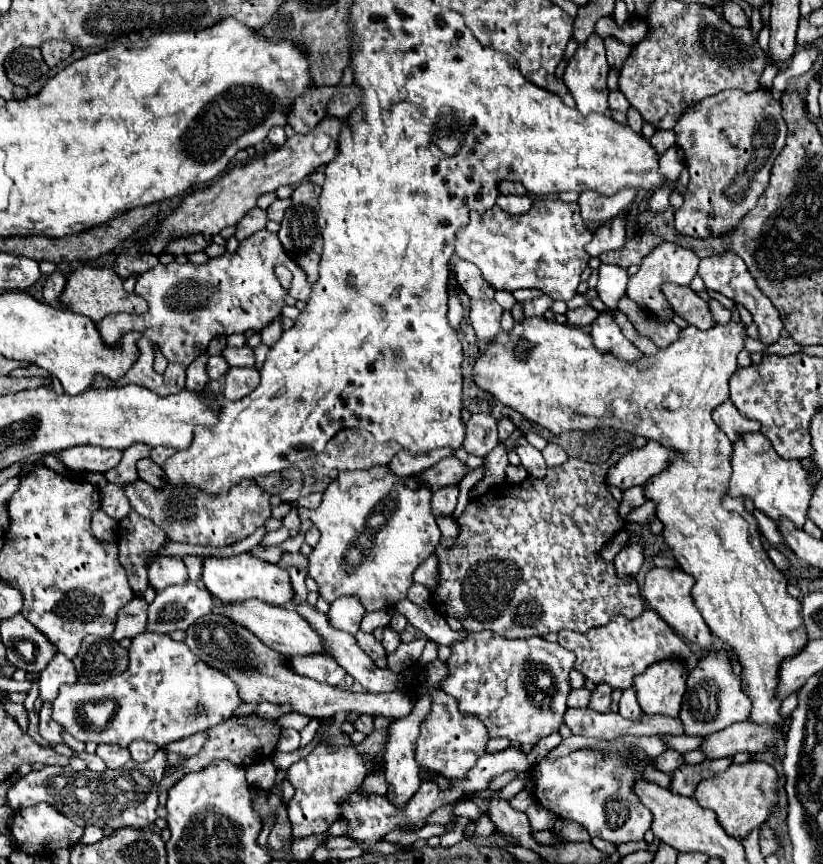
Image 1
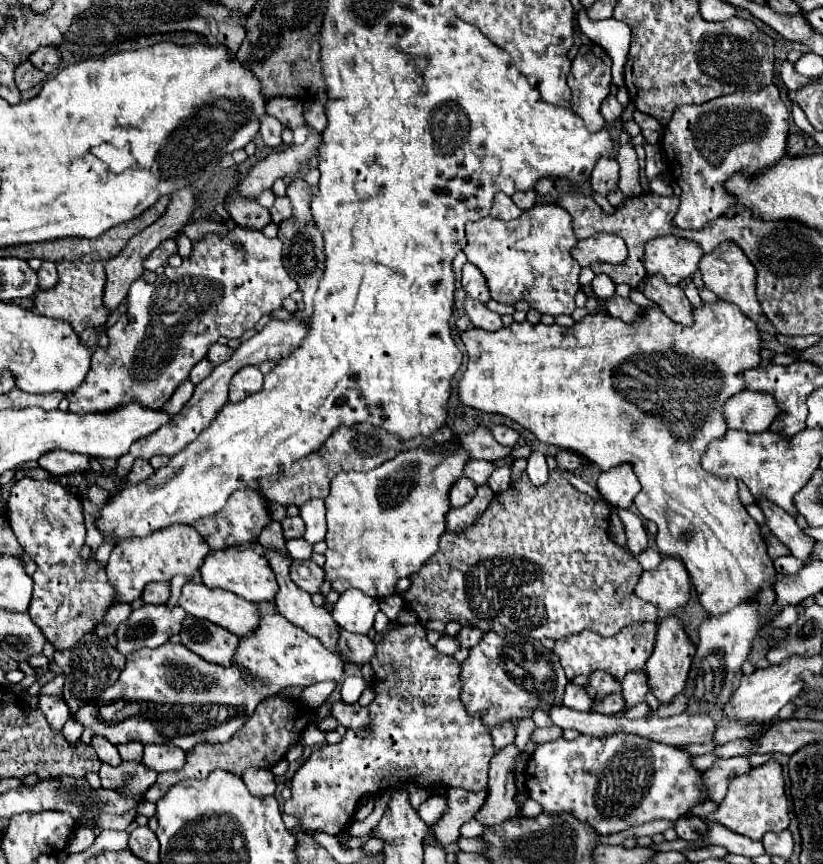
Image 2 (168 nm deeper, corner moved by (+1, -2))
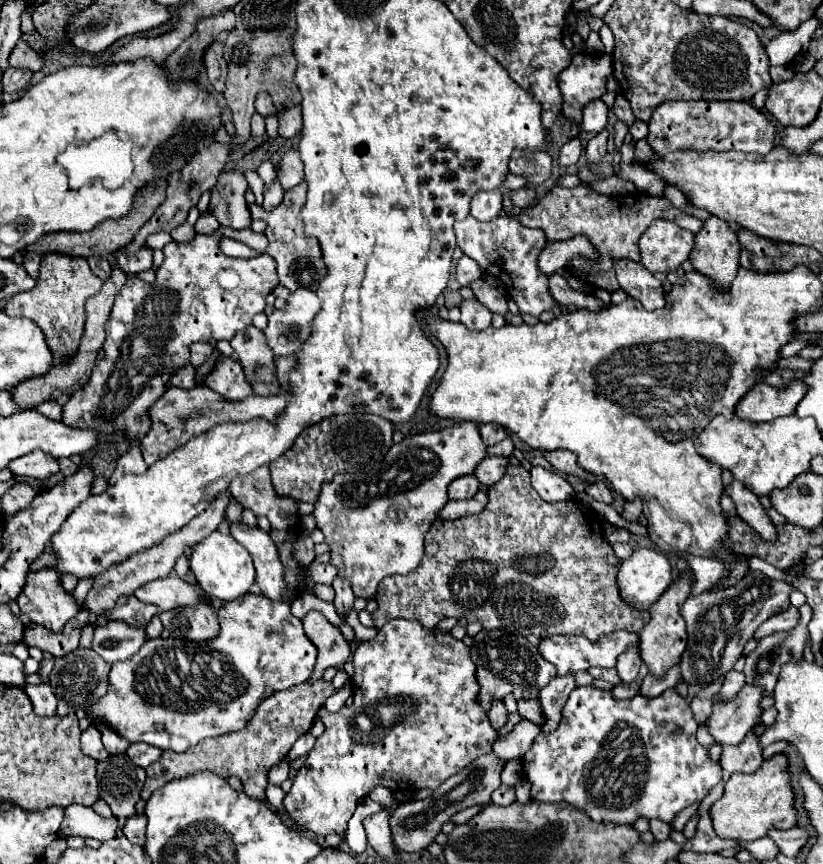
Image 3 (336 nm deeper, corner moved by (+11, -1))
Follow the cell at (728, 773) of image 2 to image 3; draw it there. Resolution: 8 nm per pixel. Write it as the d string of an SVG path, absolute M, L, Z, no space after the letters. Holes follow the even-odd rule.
M752 728L748 736L738 746L724 746L720 764L724 770L724 780L730 778L734 772L756 772L762 766L762 748L758 744L758 736Z

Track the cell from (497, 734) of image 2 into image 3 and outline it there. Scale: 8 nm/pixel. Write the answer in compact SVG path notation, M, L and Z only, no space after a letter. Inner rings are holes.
M494 700L494 702L492 702L492 708L488 710L488 718L490 718L494 730L500 730L500 728L506 724L506 720L508 720L508 710L506 710L506 706L504 706L502 700Z

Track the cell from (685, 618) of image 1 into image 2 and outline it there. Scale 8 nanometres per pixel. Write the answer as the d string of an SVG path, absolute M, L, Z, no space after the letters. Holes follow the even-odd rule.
M666 557L656 569L642 573L634 593L660 611L674 613L684 609L690 599L690 575L682 561Z

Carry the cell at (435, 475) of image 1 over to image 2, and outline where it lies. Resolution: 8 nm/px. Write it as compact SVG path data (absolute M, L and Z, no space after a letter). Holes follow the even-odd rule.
M470 461L464 467L462 477L472 479L476 485L484 485L488 481L488 477L490 477L492 471L494 471L494 465L490 461Z

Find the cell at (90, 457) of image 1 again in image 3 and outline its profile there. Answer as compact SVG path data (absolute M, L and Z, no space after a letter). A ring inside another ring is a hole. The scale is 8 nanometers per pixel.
M36 450L26 456L20 456L8 464L8 470L14 476L30 476L30 478L50 478L58 472L58 460Z

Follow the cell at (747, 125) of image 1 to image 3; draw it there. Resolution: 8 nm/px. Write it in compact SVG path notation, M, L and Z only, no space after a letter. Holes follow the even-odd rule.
M676 100L660 104L648 122L648 144L658 156L676 150L740 150L740 152L770 152L774 146L774 124L766 112L752 108L750 102L686 102Z

